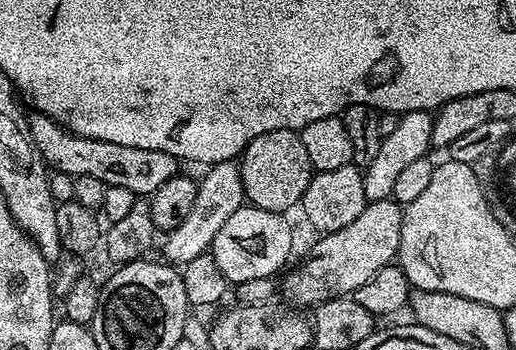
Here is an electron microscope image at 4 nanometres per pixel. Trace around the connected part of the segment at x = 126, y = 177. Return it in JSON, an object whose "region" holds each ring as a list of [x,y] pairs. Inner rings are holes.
{"region":[[[30,113],[27,118],[29,137],[33,139],[33,147],[41,153],[42,160],[50,171],[58,170],[61,174],[69,174],[73,178],[79,176],[96,176],[103,180],[105,186],[122,186],[131,188],[138,196],[154,194],[159,184],[167,184],[171,176],[179,173],[179,162],[167,152],[159,152],[151,148],[131,148],[123,144],[111,144],[111,140],[95,140],[87,136],[73,134],[61,126],[54,118],[45,114]]]}

